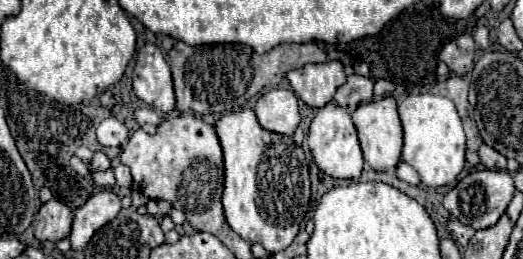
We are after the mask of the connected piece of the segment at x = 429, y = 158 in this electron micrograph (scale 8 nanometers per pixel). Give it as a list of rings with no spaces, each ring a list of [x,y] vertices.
[[[409,95],[399,103],[403,123],[401,161],[417,169],[421,183],[427,187],[443,187],[455,183],[465,165],[465,131],[453,101],[441,95]]]

